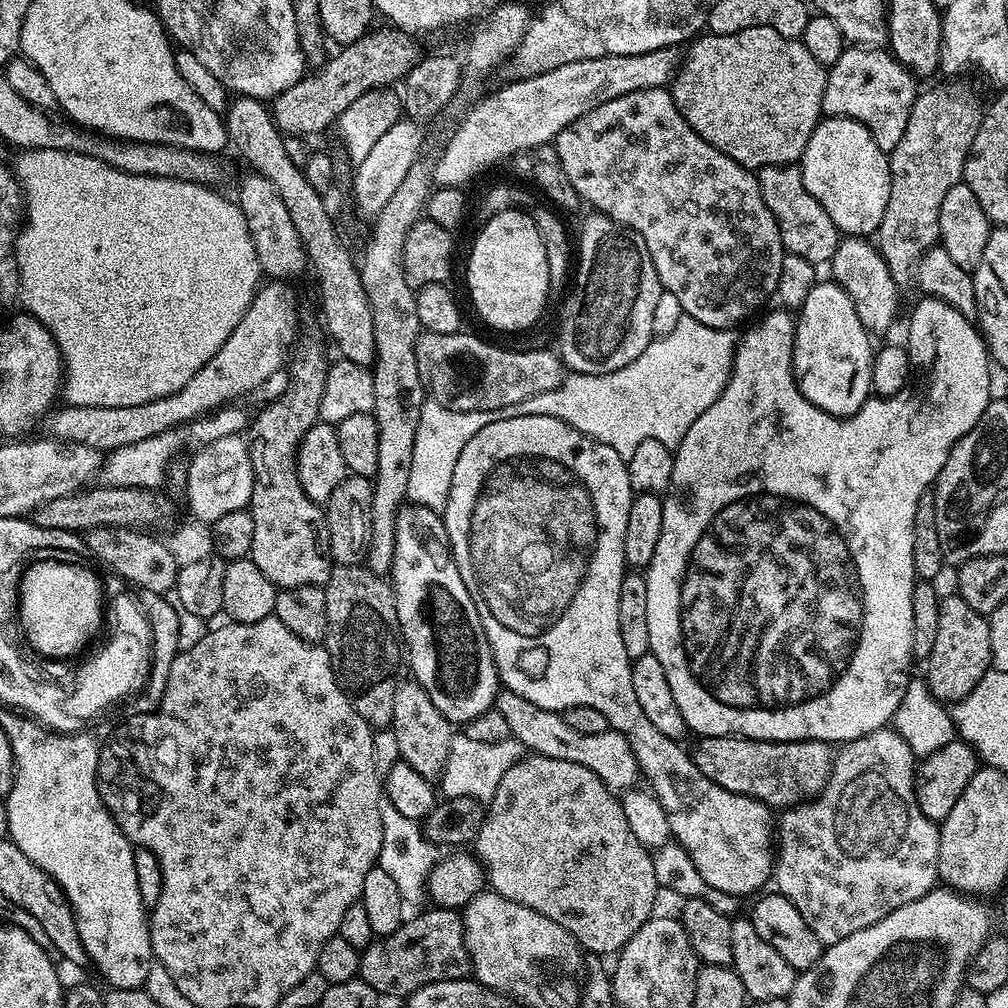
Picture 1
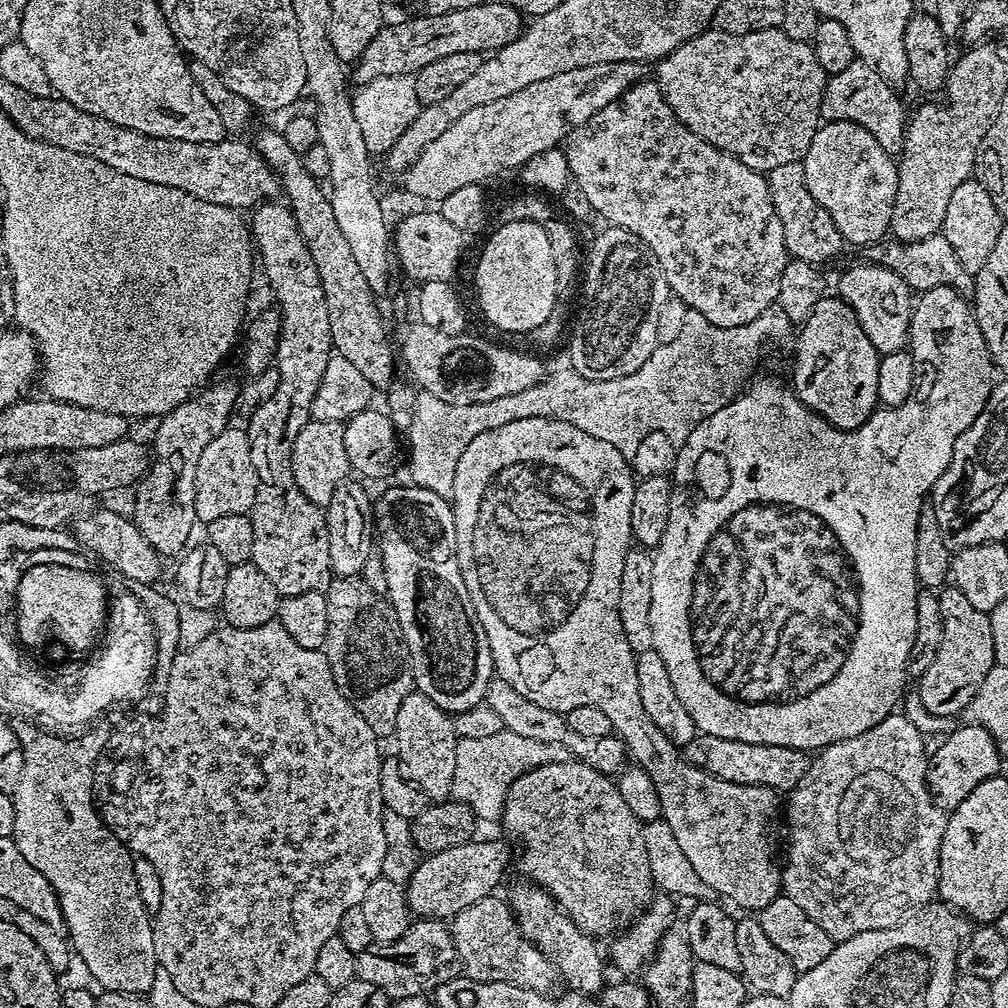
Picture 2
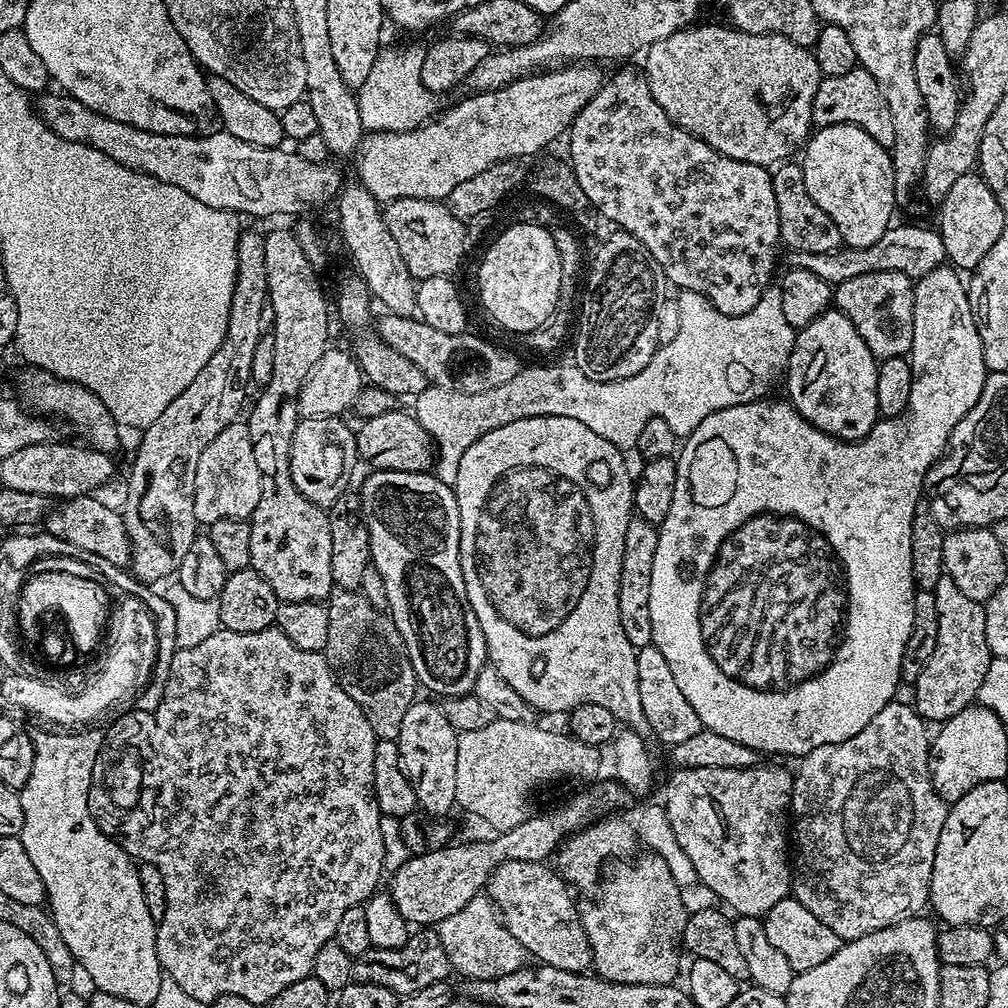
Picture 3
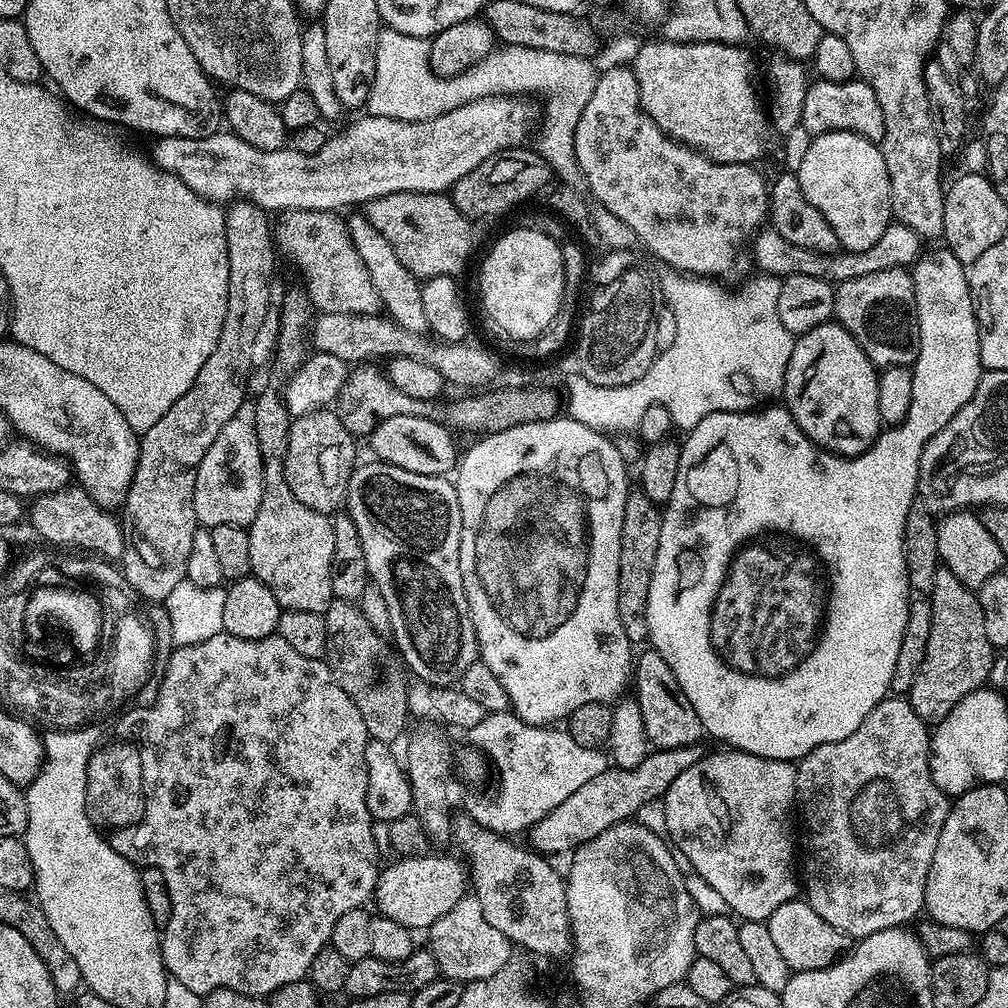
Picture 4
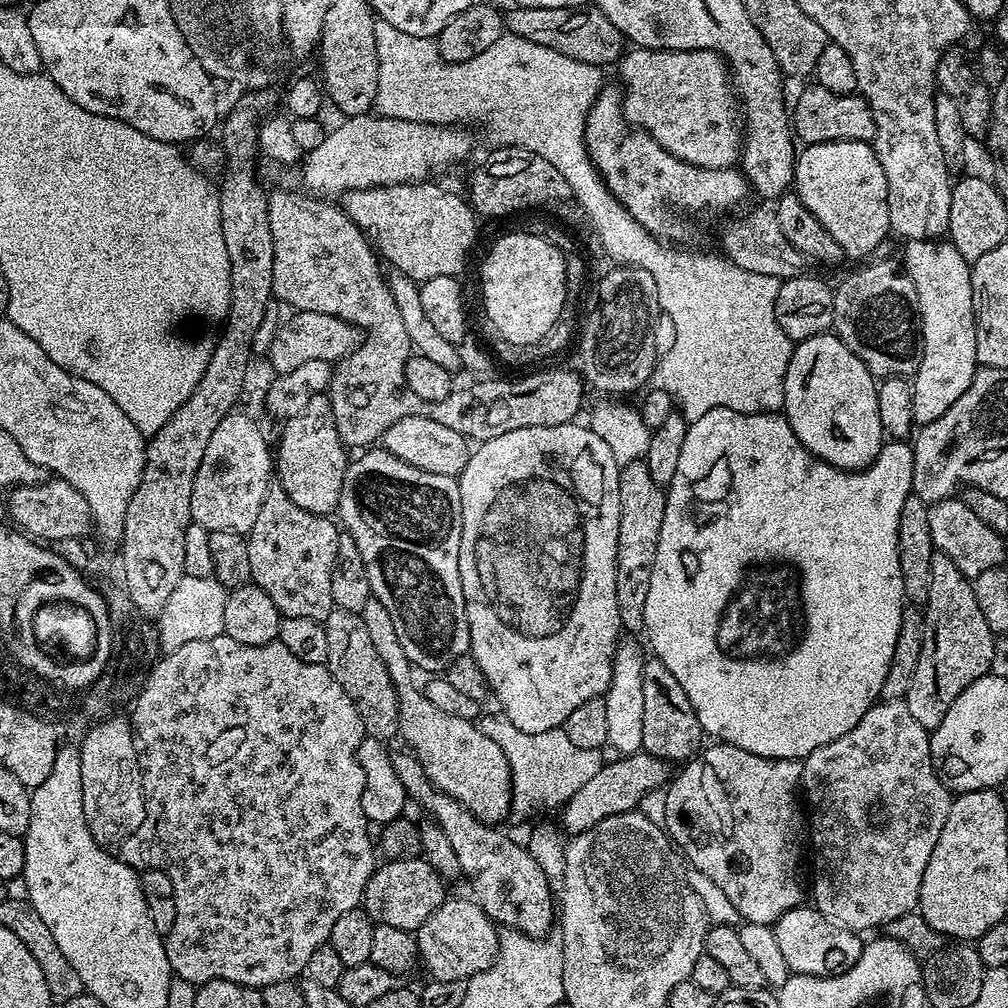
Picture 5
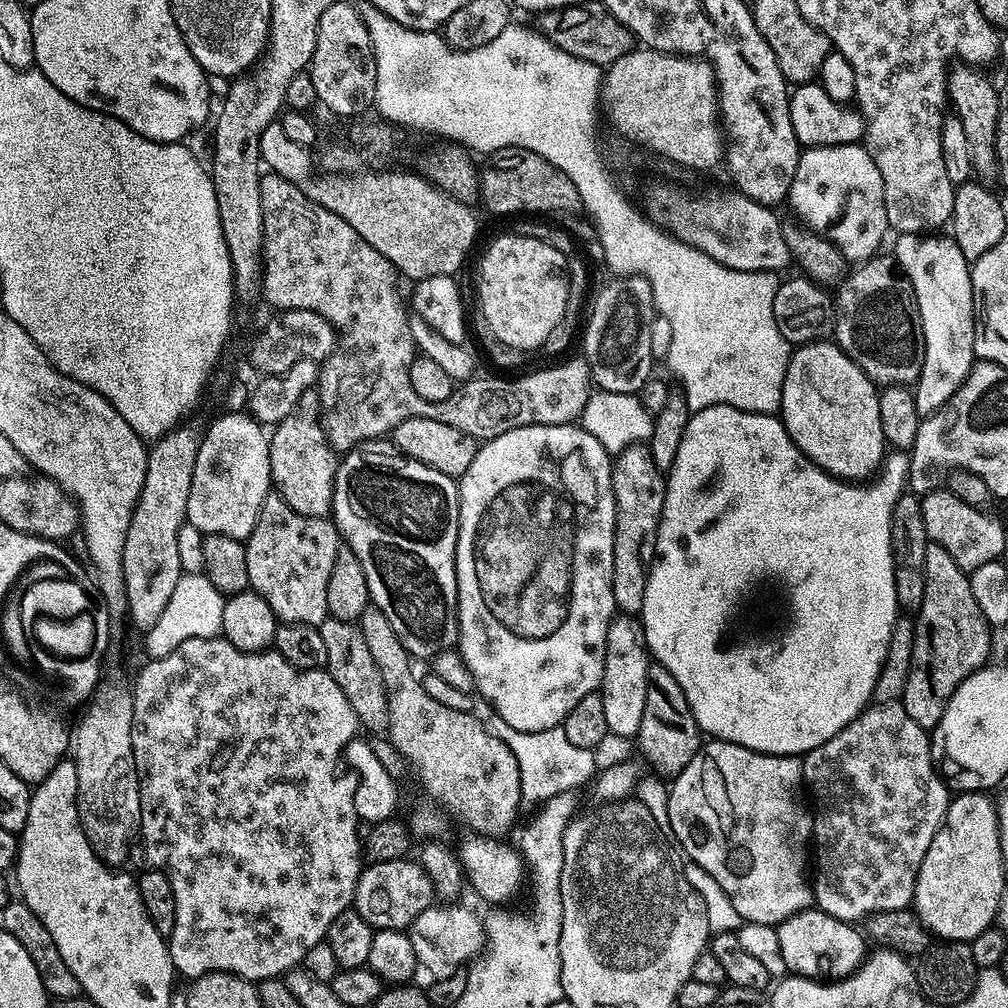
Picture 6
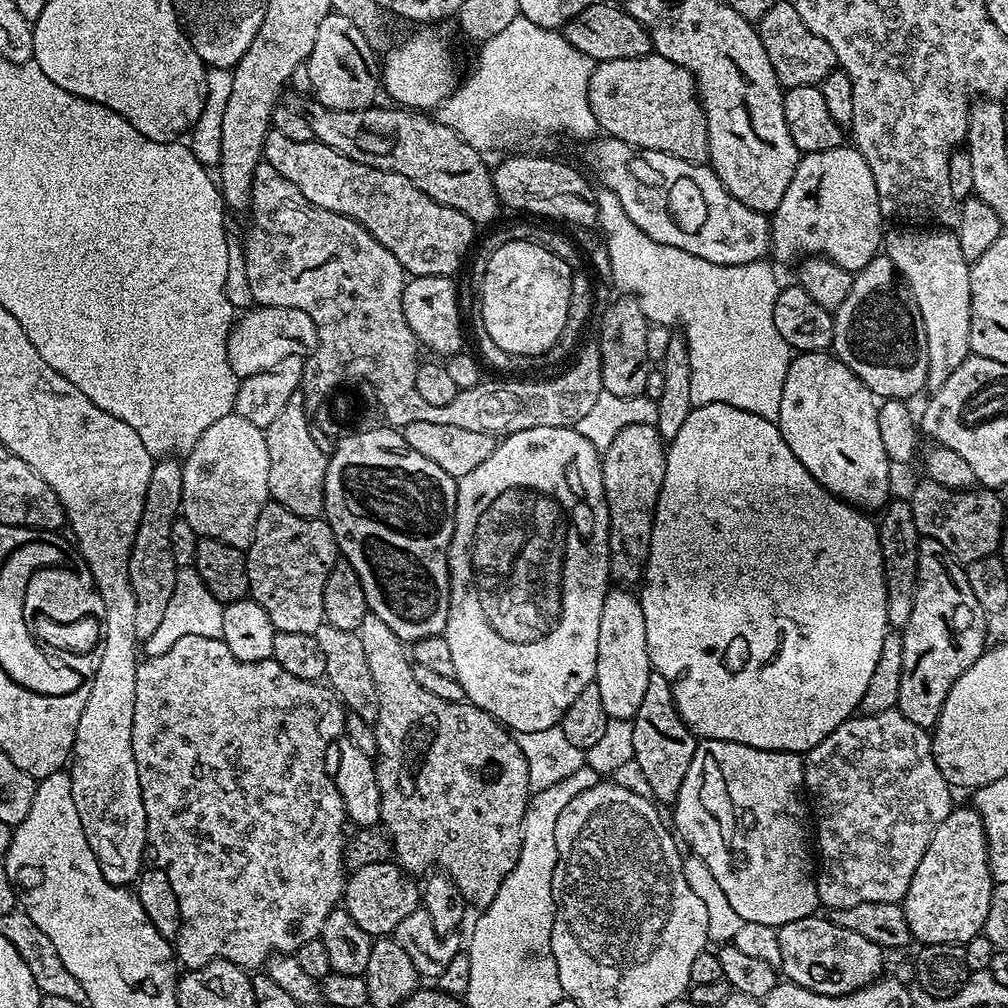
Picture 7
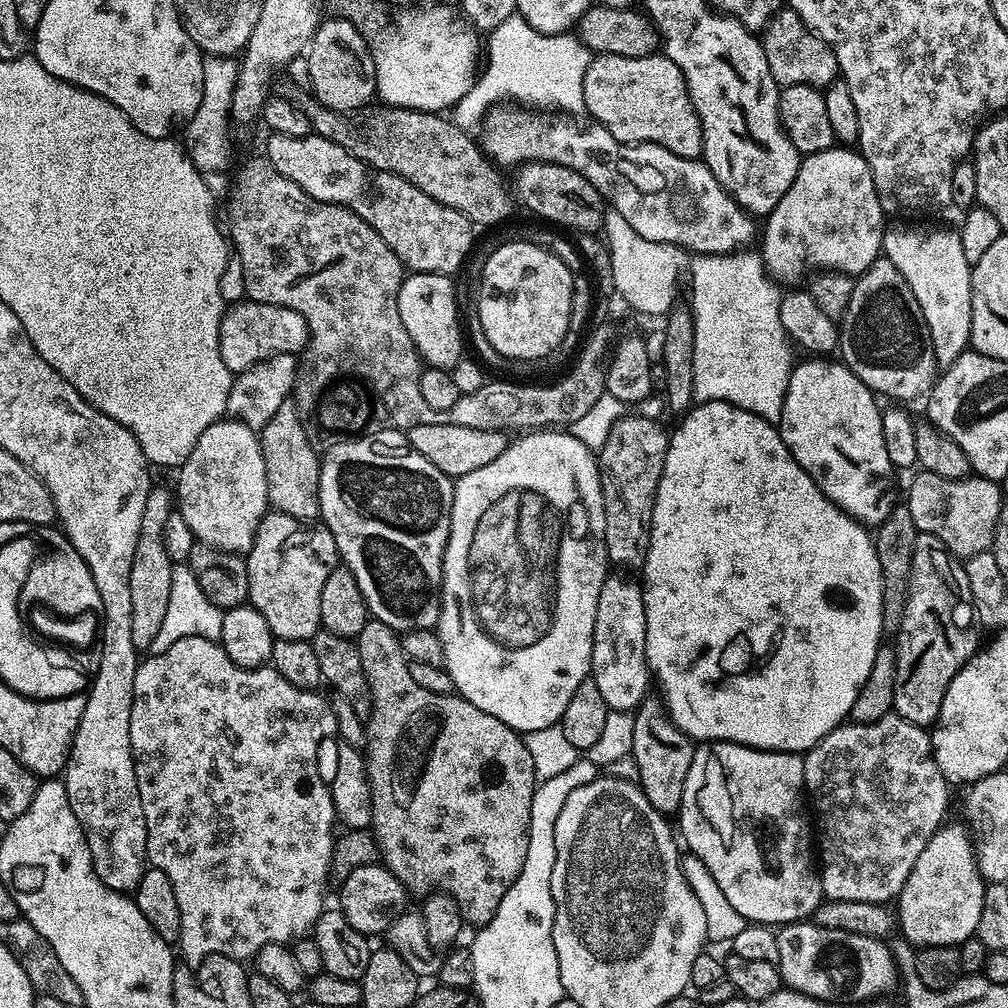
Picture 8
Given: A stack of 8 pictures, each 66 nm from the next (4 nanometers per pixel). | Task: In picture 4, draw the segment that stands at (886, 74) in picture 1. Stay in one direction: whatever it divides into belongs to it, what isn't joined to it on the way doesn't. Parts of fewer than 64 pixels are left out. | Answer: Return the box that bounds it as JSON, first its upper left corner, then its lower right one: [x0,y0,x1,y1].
[799,78,884,140]

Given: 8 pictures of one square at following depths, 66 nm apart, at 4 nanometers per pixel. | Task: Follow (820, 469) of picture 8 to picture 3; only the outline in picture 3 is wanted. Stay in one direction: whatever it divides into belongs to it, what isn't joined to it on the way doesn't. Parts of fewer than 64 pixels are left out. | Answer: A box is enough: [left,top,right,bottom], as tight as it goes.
[786,310,880,440]

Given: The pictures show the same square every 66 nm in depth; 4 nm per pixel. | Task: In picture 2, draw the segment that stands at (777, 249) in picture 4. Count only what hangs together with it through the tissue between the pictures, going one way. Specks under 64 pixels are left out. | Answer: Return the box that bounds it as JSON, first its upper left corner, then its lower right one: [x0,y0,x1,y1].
[863,234,976,298]

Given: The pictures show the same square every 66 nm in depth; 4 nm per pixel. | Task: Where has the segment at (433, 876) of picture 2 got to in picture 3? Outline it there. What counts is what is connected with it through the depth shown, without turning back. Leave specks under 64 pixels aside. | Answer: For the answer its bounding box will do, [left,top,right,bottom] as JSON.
[390,778,630,926]

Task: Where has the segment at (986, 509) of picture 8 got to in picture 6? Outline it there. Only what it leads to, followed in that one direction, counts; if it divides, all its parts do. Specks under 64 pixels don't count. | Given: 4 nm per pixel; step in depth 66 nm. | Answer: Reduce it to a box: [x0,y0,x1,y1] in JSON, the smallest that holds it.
[922,490,1006,570]

